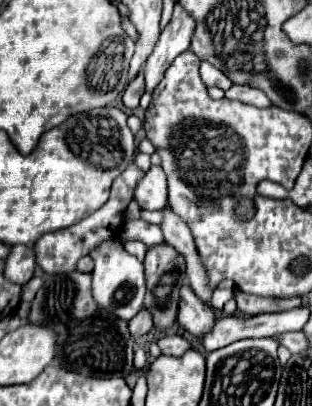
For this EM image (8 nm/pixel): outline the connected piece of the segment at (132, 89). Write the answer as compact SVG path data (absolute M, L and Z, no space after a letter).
M140 71L140 75L126 87L126 91L124 91L124 95L122 95L124 107L130 109L130 111L136 111L142 93L144 93L144 77L142 77L142 71Z

